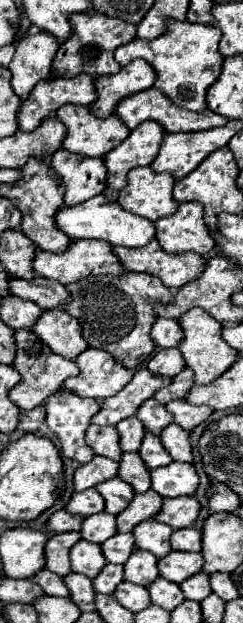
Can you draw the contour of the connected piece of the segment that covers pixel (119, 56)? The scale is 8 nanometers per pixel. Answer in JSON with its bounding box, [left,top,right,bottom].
[114,20,222,112]

